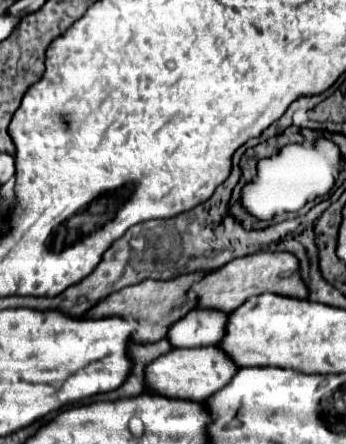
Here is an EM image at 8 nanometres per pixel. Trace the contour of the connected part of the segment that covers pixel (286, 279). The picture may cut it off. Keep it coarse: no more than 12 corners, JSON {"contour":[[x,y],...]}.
{"contour":[[287,252],[231,260],[193,286],[197,308],[229,312],[265,292],[305,300]]}

